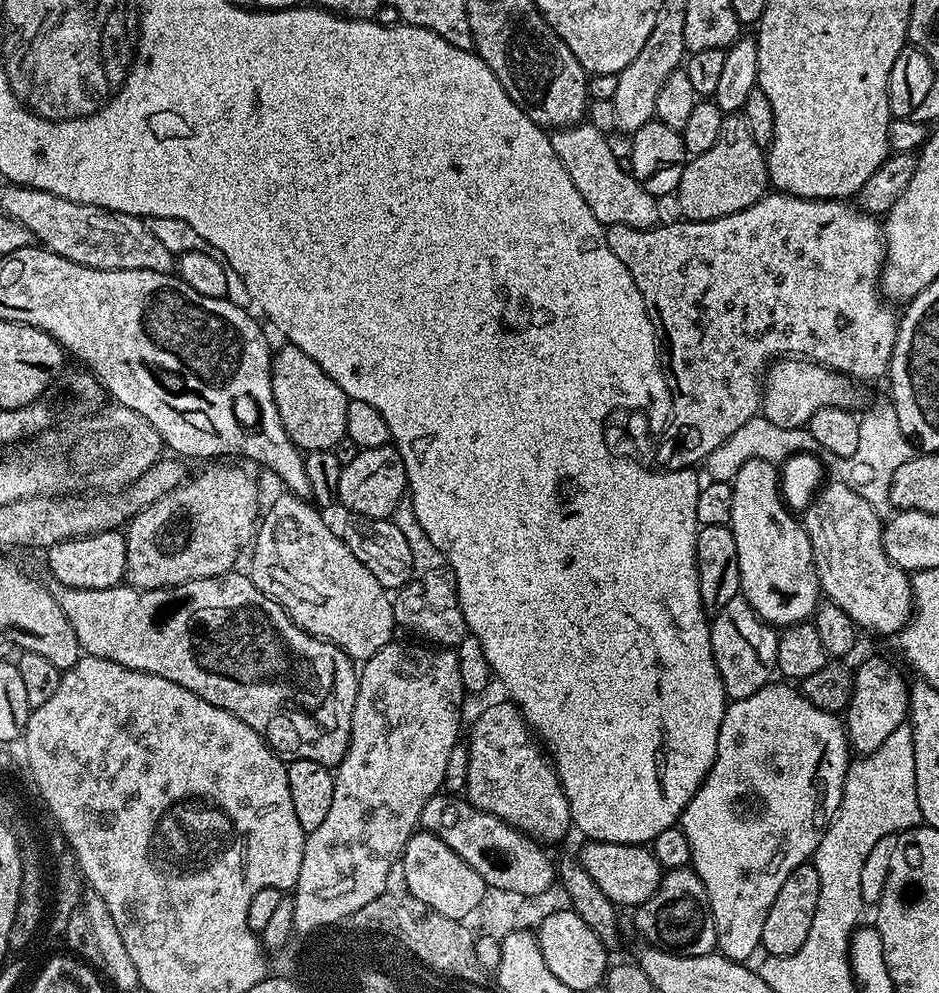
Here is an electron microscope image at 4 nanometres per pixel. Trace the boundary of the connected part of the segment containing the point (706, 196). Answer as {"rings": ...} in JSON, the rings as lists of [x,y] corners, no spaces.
{"rings":[[[725,115],[718,142],[706,154],[691,157],[682,170],[682,178],[674,193],[680,203],[679,215],[685,220],[713,220],[754,206],[770,188],[765,149],[754,142],[750,126],[743,115]]]}

